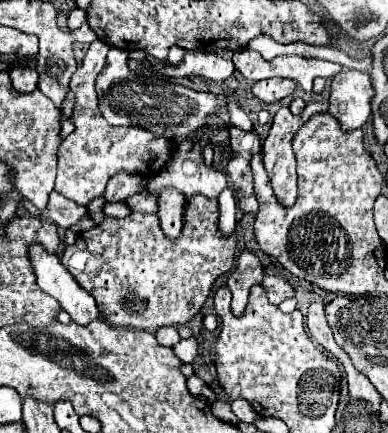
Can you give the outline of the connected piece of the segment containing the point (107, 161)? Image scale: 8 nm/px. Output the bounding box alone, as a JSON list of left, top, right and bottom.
[56,39,178,205]

